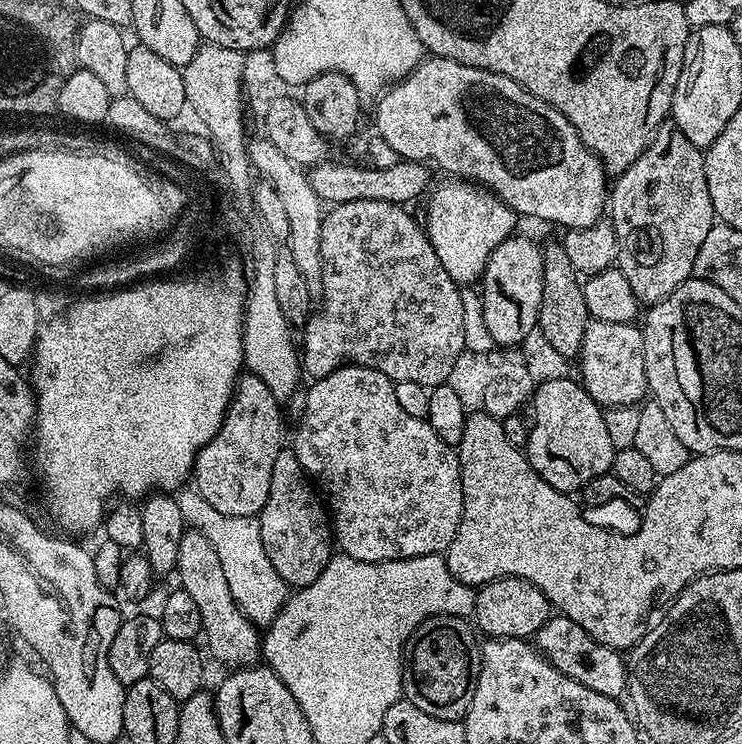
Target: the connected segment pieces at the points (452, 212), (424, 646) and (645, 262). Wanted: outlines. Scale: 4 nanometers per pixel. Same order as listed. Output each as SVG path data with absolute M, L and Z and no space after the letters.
M448 178L445 184L438 184L435 185L436 193L434 193L434 188L431 193L432 201L428 204L428 224L426 220L428 240L438 254L438 262L442 262L442 266L446 266L446 274L450 274L450 278L455 284L467 286L471 280L479 281L483 277L490 254L501 242L517 231L518 216L495 192L473 181L463 178Z
M427 616L412 631L402 661L402 692L418 710L447 720L460 720L468 713L480 673L481 645L475 635L473 625L458 616Z
M662 123L652 133L652 138L644 148L644 153L625 172L619 173L615 177L614 183L610 188L610 219L614 226L616 241L618 242L616 264L620 272L626 274L626 282L630 282L630 290L634 290L634 294L640 299L641 305L644 306L651 306L658 303L659 300L666 299L679 284L685 284L690 279L692 276L692 267L694 266L694 258L698 258L698 249L702 247L702 242L705 240L706 234L710 234L712 225L717 223L714 202L710 202L710 186L706 186L706 170L704 169L704 152L702 149L694 146L694 142L690 142L690 138L686 138L686 134L682 134L682 130L676 128L671 123Z

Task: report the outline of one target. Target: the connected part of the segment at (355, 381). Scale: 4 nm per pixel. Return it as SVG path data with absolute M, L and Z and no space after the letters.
M349 364L335 368L329 376L319 377L313 384L316 385L304 400L304 413L296 428L294 451L305 473L326 497L339 551L371 564L447 553L462 518L462 478L457 449L442 442L427 420L410 418L398 403L394 381L378 370Z

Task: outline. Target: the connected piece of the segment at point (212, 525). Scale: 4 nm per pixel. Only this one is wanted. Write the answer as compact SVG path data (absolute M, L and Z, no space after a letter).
M183 492L179 493L178 499L184 523L189 529L201 532L210 540L210 546L218 554L218 562L222 562L222 574L226 574L226 586L230 586L230 594L234 594L236 605L247 614L253 624L271 624L288 599L290 588L280 577L278 570L270 566L270 558L266 558L266 550L260 537L259 519L221 514L220 511L214 510L214 506L210 506L210 502L206 502L206 498L202 498L199 492Z

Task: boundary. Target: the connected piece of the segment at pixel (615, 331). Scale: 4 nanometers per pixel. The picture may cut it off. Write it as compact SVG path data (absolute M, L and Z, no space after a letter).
M589 319L578 357L580 376L584 388L594 398L594 402L608 408L628 408L631 404L639 405L648 392L646 378L646 358L644 357L644 333L635 323L619 324Z

